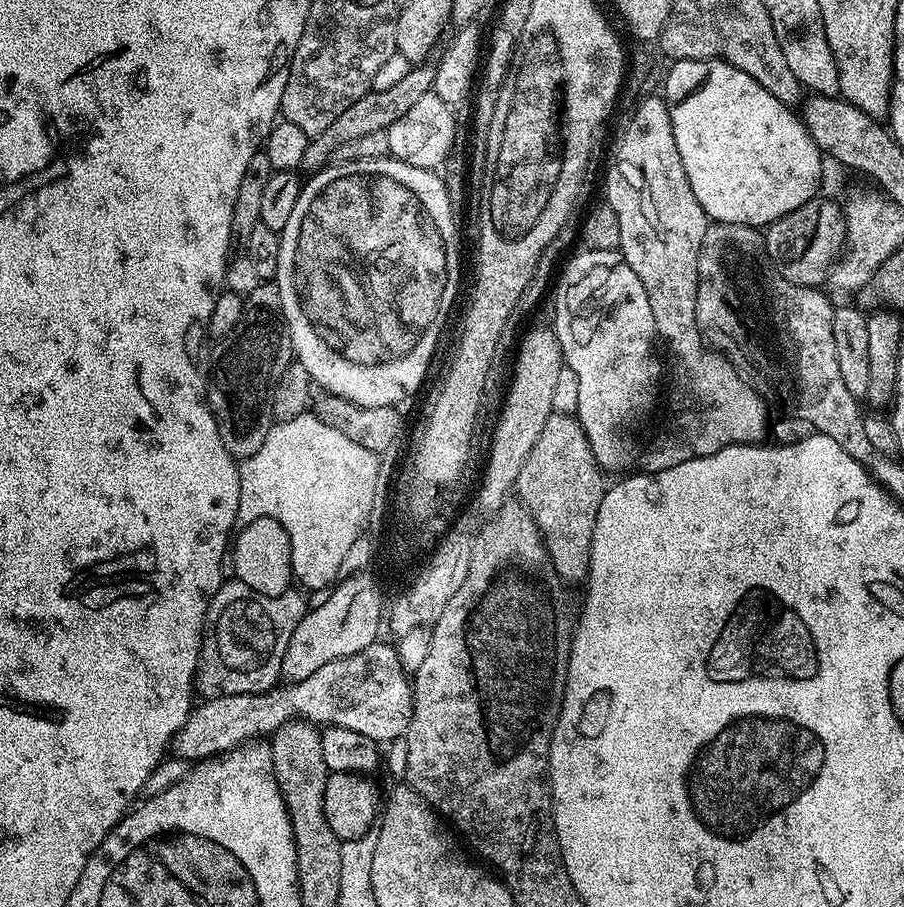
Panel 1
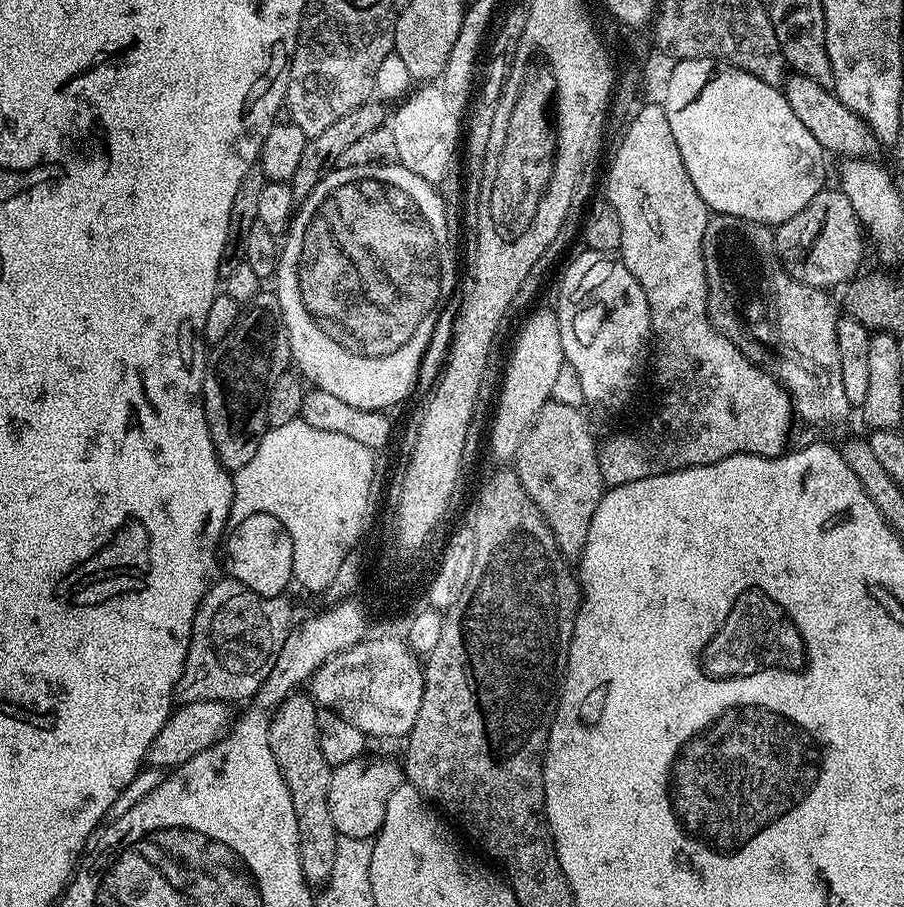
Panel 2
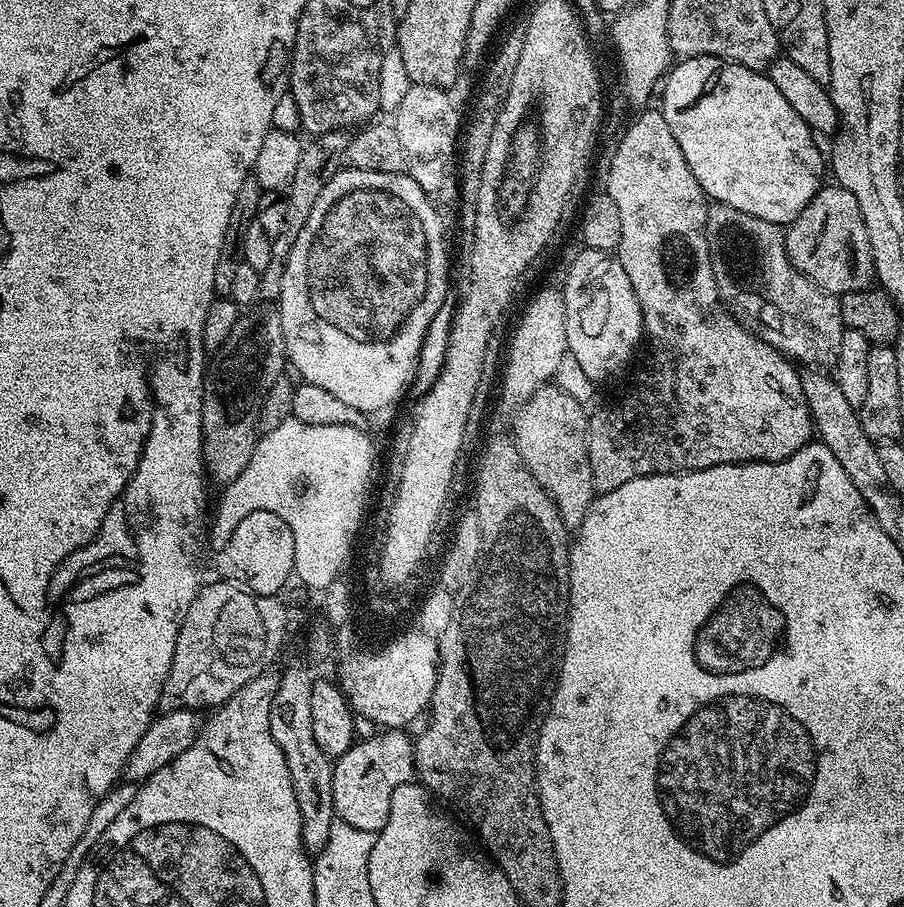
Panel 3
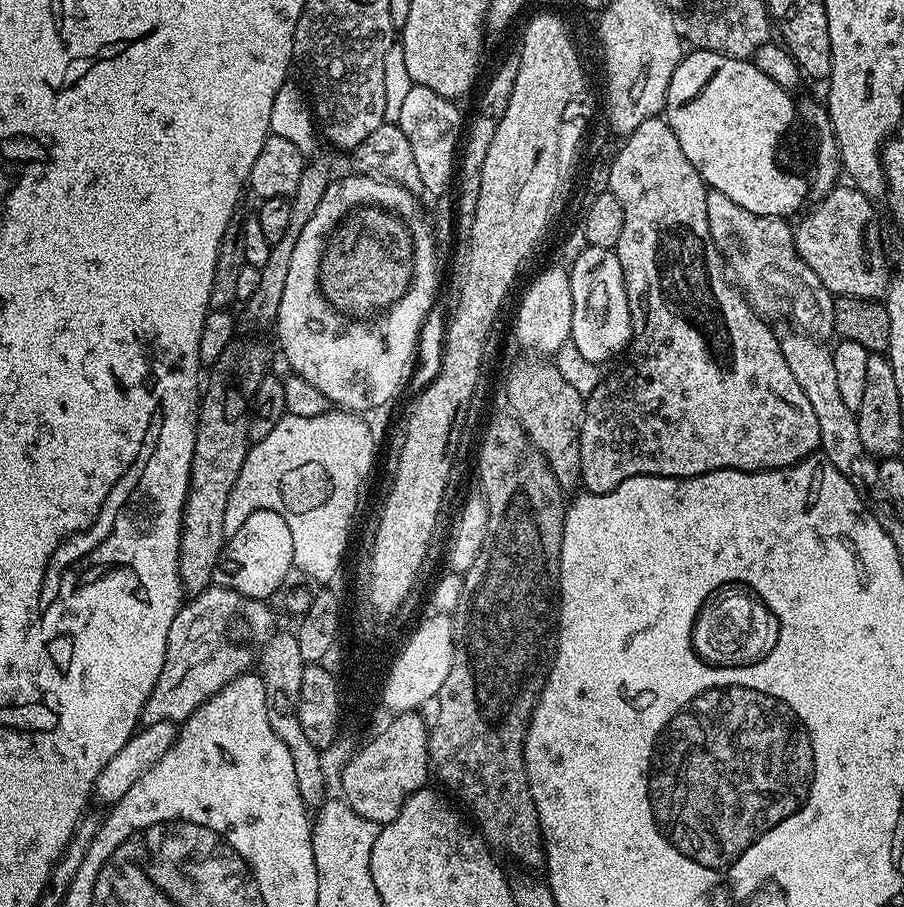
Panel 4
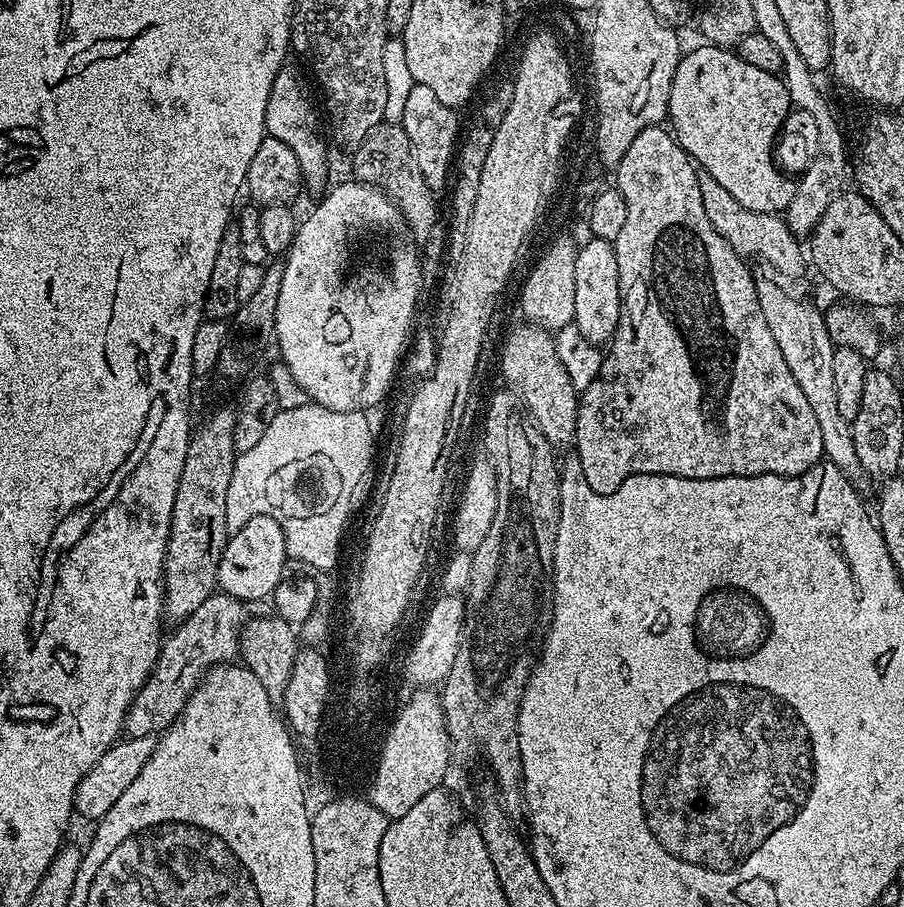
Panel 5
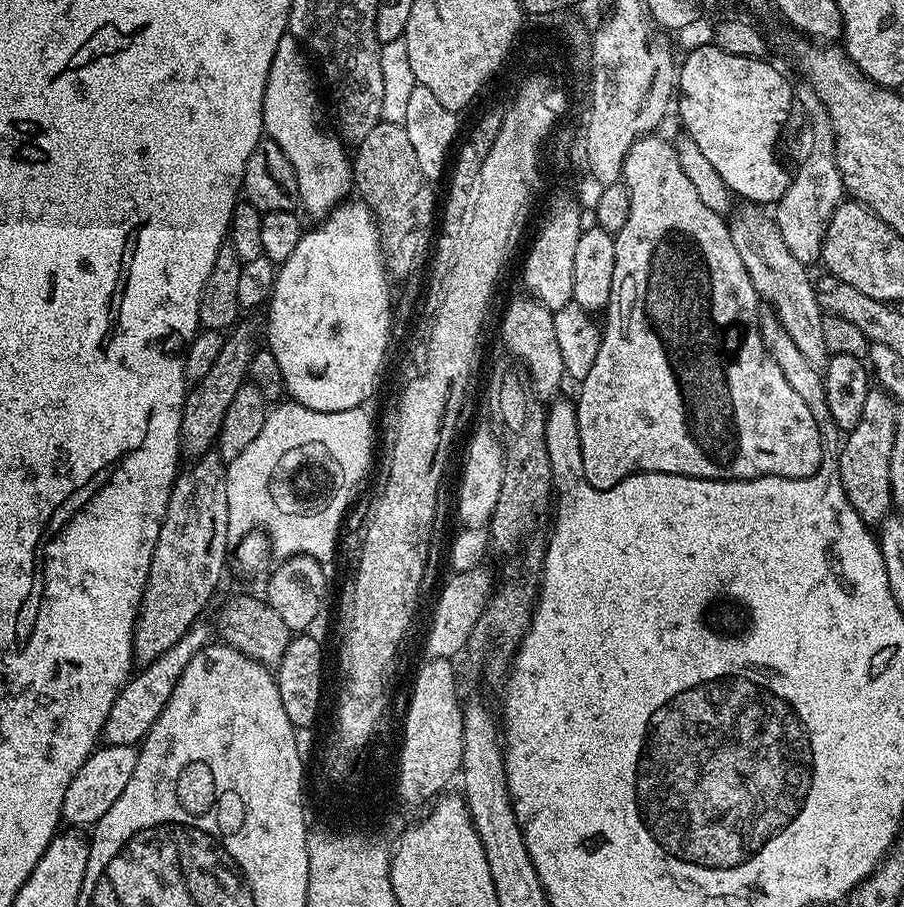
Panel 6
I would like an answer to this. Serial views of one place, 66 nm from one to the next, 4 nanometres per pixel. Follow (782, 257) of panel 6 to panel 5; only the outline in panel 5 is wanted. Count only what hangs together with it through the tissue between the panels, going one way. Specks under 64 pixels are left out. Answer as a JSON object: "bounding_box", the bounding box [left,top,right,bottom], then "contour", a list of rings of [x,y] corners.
{"bounding_box":[756,279,865,481],"contour":[[[757,279],[756,293],[762,306],[762,314],[766,314],[766,326],[770,326],[770,334],[774,334],[774,342],[778,342],[782,358],[786,358],[786,366],[790,366],[790,374],[794,374],[794,382],[802,386],[802,394],[806,394],[806,402],[810,402],[810,410],[814,410],[814,418],[822,430],[823,450],[827,461],[838,466],[848,480],[863,481],[865,474],[858,461],[858,454],[855,453],[851,423],[838,413],[833,373],[836,345],[830,342],[830,334],[826,334],[823,311],[791,296],[772,280]]]}

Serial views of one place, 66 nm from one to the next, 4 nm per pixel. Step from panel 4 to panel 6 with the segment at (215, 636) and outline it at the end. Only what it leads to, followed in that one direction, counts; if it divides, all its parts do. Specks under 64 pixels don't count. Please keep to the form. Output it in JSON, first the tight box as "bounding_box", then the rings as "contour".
{"bounding_box":[102,622,213,746],"contour":[[[204,622],[193,624],[190,631],[182,634],[182,638],[178,642],[174,642],[174,646],[170,646],[170,650],[166,650],[166,654],[159,656],[152,664],[141,667],[140,673],[137,671],[121,687],[120,693],[114,696],[114,706],[107,712],[108,717],[102,733],[104,744],[136,746],[143,741],[145,734],[150,730],[150,726],[154,726],[154,722],[158,722],[166,702],[170,702],[170,694],[174,694],[174,686],[178,682],[184,667],[202,649],[207,648],[213,639],[213,629],[209,628],[204,625]]]}

